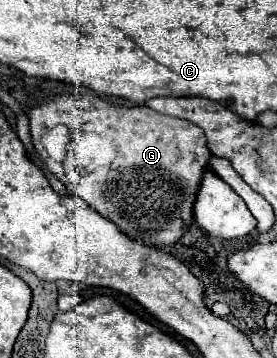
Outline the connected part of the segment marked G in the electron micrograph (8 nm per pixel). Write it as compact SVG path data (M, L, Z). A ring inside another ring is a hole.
M63 94L57 96L53 100L47 100L39 106L35 106L29 114L29 126L31 126L31 136L33 136L33 144L43 160L43 164L49 168L51 174L55 174L73 194L81 196L87 204L91 204L99 214L103 214L105 218L109 218L111 222L115 222L123 232L127 232L131 238L141 240L145 244L151 246L159 246L159 244L173 244L183 236L183 230L189 226L189 222L193 220L193 202L195 202L195 194L199 190L199 182L203 176L203 170L207 168L207 162L211 160L211 152L207 148L207 138L203 134L203 130L199 130L199 126L187 122L187 120L179 120L173 116L165 116L159 114L155 110L151 110L149 106L115 106L107 100L101 100L99 96L93 94Z

